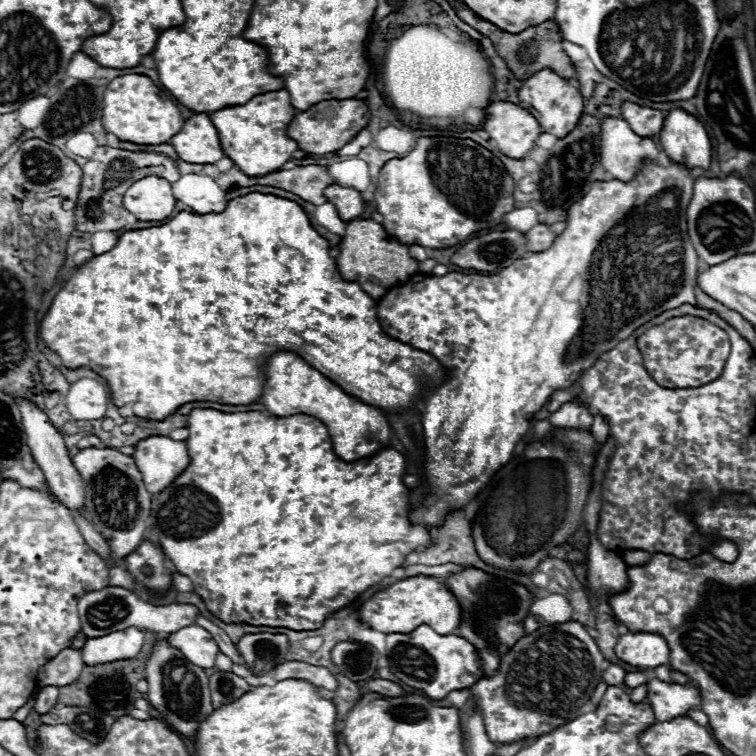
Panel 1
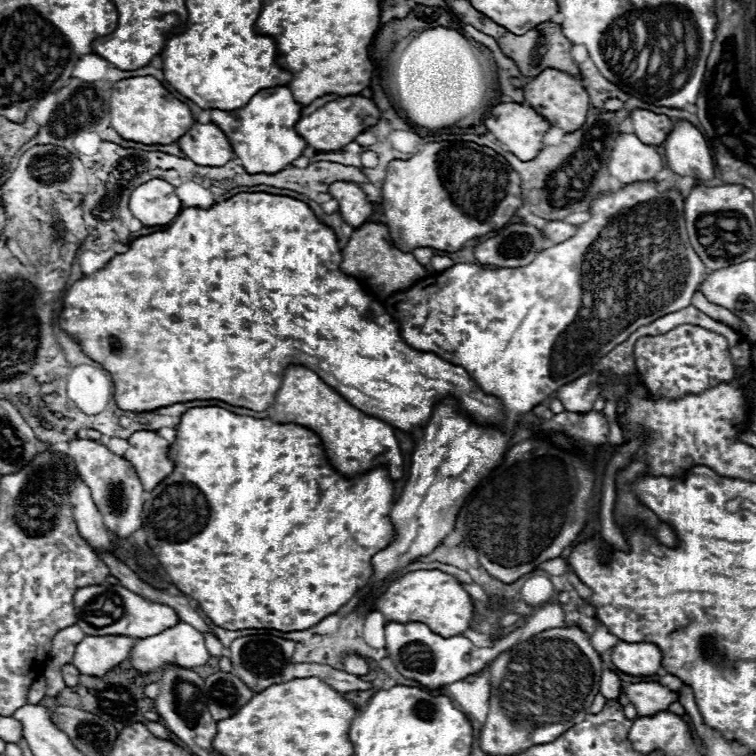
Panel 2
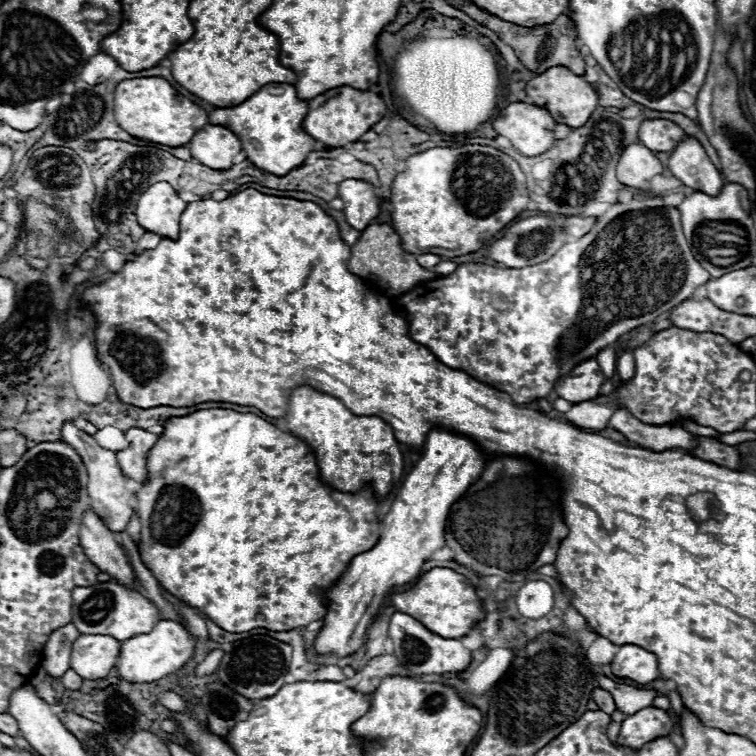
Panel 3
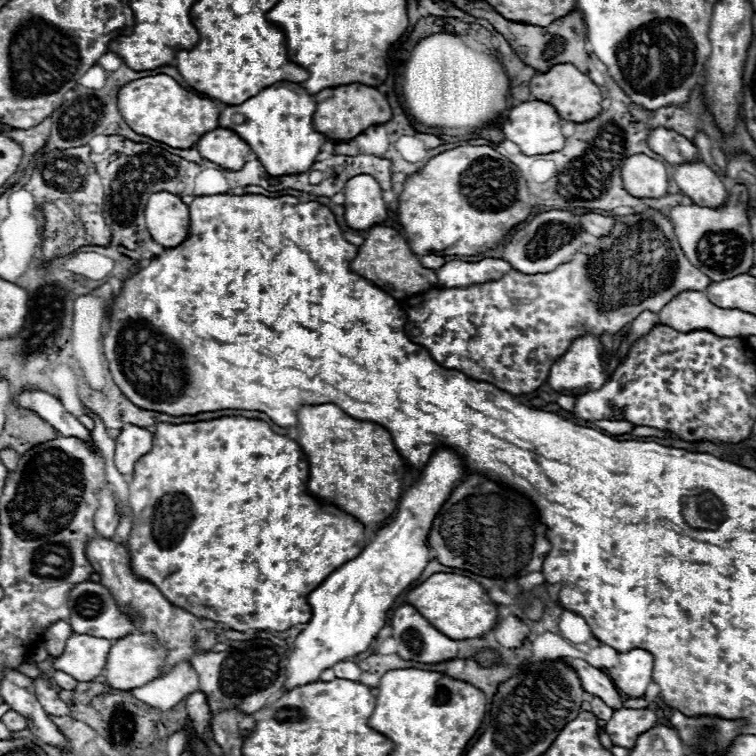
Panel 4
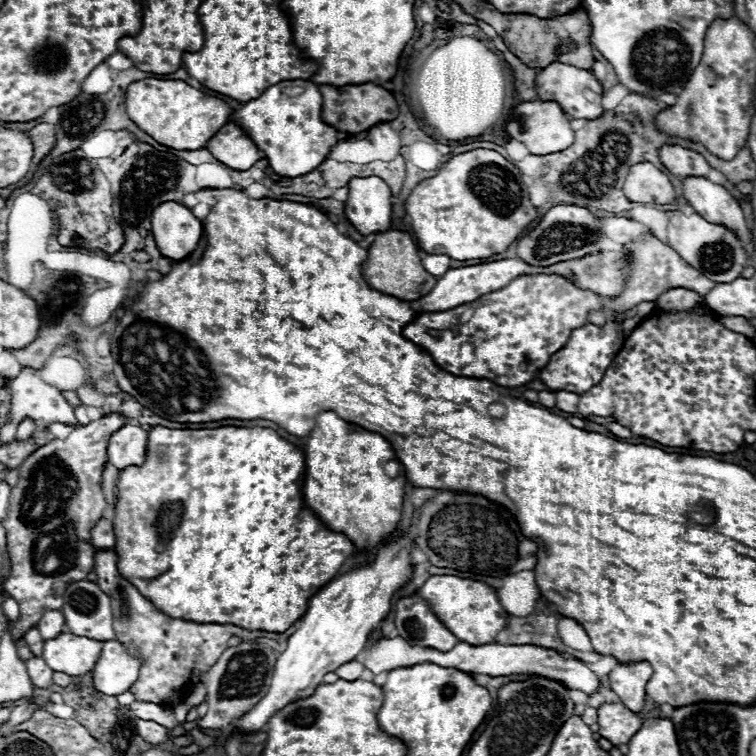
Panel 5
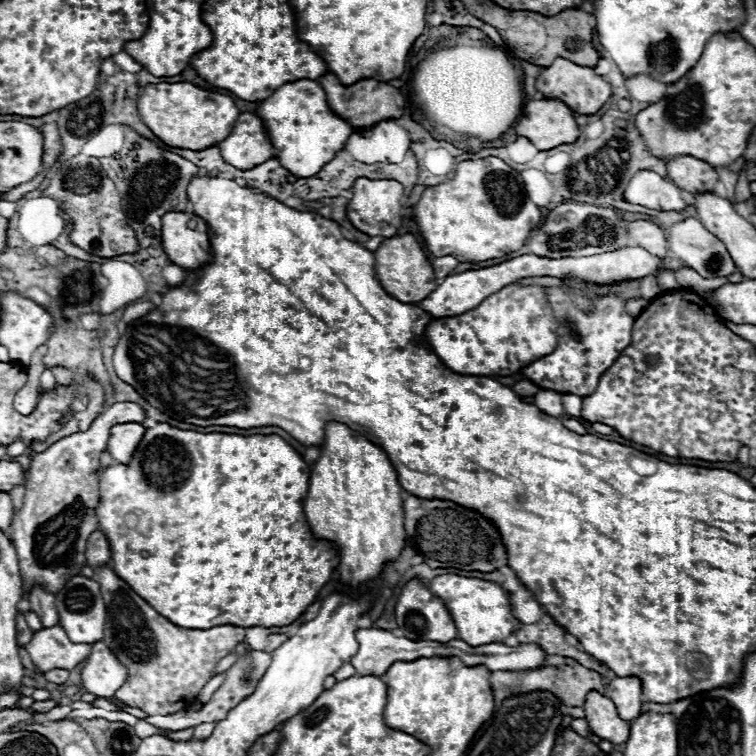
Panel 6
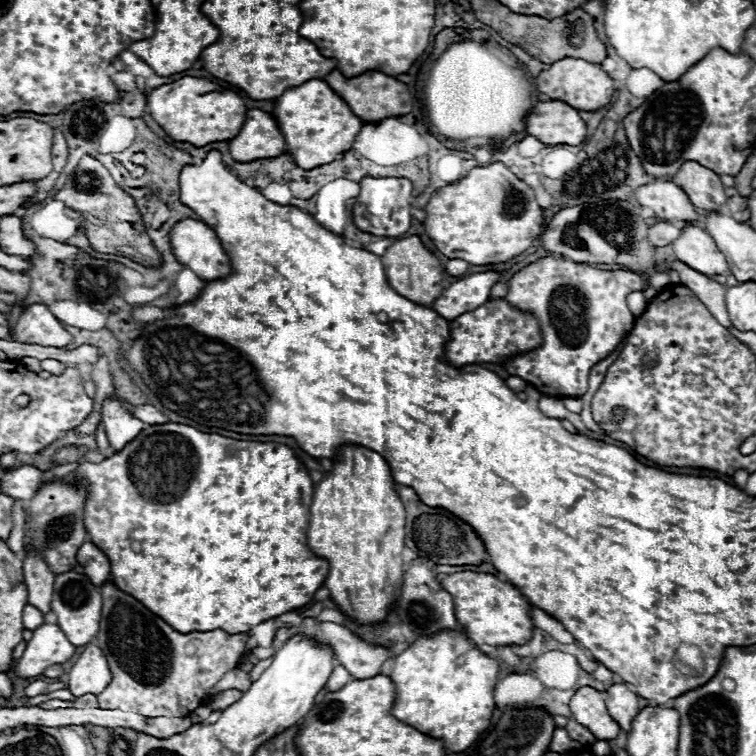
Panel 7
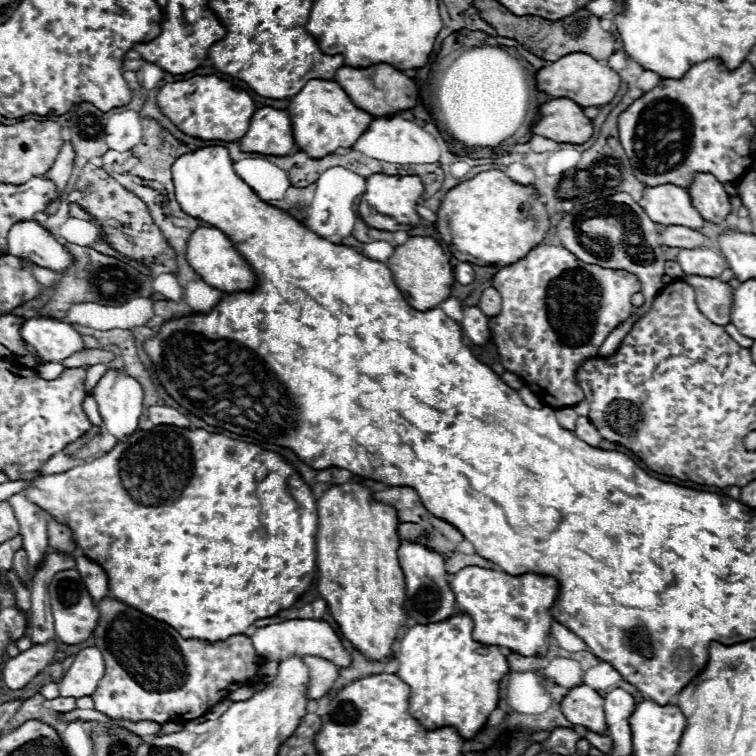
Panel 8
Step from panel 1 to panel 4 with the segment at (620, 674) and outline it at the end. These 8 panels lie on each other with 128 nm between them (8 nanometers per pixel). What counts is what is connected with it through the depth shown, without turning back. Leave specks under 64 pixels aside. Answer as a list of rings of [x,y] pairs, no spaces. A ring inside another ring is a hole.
[[[586,696],[586,700],[590,702],[590,706],[592,706],[592,712],[600,718],[600,722],[606,722],[606,720],[610,720],[610,716],[614,714],[614,710],[606,704],[606,702],[602,702],[598,696]]]

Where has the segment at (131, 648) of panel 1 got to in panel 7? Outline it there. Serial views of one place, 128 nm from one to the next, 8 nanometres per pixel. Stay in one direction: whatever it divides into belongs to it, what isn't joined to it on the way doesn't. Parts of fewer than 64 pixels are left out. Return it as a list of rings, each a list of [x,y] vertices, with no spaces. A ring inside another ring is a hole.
[[[42,624],[34,630],[24,656],[14,662],[14,672],[24,678],[40,676],[52,664],[64,664],[74,656],[74,646],[56,624]]]

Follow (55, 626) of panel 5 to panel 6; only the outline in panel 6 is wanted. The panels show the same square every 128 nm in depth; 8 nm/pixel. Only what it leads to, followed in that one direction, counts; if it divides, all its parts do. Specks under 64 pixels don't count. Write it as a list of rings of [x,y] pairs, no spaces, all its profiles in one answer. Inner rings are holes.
[[[34,586],[28,602],[30,602],[30,608],[38,614],[44,628],[58,624],[58,610],[54,608],[54,596],[52,594],[44,592],[40,586]]]

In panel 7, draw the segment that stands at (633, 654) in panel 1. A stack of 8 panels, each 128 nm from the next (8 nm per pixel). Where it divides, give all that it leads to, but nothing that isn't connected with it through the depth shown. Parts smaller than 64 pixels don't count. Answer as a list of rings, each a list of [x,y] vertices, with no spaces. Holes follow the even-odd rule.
[[[618,682],[604,692],[604,700],[608,714],[620,724],[624,732],[630,732],[630,722],[640,712],[638,694],[626,682]]]

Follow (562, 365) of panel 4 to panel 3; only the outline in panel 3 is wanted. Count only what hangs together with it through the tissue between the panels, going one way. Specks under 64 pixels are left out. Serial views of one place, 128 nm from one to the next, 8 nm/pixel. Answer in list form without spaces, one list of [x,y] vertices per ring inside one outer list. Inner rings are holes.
[[[592,358],[592,360],[586,360],[582,362],[580,366],[576,366],[572,370],[570,376],[566,376],[562,382],[558,382],[554,386],[556,394],[572,404],[578,404],[578,402],[584,402],[584,400],[592,400],[598,396],[598,390],[600,386],[604,384],[604,376],[598,374],[598,362]]]

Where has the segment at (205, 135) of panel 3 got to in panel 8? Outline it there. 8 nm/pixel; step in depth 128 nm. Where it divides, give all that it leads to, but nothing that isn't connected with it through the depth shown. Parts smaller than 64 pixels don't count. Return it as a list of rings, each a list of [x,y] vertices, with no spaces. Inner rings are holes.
[[[270,106],[258,108],[252,114],[250,126],[238,142],[242,152],[258,152],[270,156],[286,156],[296,148],[288,114]]]

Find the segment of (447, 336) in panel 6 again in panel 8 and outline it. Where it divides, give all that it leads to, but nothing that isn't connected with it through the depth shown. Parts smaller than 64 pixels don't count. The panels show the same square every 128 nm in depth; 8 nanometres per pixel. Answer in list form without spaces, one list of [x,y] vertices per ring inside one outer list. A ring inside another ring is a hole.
[[[468,306],[464,308],[464,318],[460,322],[462,334],[470,338],[474,346],[486,346],[490,338],[490,318],[478,308],[478,306]]]

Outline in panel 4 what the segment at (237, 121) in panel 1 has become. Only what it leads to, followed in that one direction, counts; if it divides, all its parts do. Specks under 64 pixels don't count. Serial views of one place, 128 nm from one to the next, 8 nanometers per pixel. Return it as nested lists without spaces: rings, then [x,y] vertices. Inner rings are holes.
[[[276,82],[240,106],[226,106],[218,116],[218,124],[222,128],[234,130],[250,146],[266,172],[272,176],[286,176],[306,172],[314,164],[314,158],[320,154],[322,144],[328,140],[312,126],[314,110],[316,102],[310,94],[306,94],[302,84]],[[234,114],[242,116],[242,120],[234,122]]]

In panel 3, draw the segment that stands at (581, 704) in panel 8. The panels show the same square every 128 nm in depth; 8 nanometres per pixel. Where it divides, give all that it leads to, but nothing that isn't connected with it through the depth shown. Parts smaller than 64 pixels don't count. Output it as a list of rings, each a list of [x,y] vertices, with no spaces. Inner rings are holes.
[[[642,708],[622,722],[618,744],[638,750],[646,740],[654,740],[654,736],[672,736],[674,726],[676,722],[666,710]]]

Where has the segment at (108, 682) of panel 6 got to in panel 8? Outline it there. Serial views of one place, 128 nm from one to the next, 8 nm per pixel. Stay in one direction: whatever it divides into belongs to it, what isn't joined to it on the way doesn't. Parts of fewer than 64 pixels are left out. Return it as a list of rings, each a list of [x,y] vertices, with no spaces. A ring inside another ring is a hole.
[[[96,646],[84,648],[76,654],[64,680],[60,682],[60,696],[64,698],[92,696],[102,676],[104,676],[102,652]]]

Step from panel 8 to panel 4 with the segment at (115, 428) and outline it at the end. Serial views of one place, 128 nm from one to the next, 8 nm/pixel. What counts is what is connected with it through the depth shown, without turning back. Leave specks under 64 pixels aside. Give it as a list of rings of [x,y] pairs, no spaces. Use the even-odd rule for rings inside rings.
[[[132,424],[124,426],[120,430],[120,436],[116,438],[116,454],[114,454],[116,468],[122,474],[132,474],[138,458],[152,450],[152,440],[154,436],[148,430]]]

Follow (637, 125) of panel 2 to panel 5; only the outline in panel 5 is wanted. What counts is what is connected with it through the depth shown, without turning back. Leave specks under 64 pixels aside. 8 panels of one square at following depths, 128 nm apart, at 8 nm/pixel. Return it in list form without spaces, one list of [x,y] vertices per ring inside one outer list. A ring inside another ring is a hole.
[[[664,144],[660,148],[660,160],[672,174],[676,174],[680,178],[708,176],[708,172],[712,170],[700,152],[678,146],[678,144]]]

